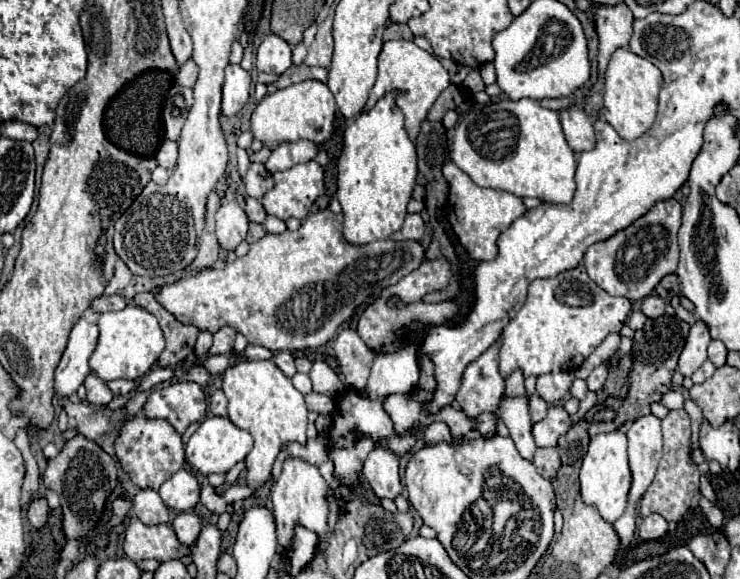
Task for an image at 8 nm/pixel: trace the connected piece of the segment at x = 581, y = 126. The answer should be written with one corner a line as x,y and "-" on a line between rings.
577,105
561,111
559,119
563,125
565,139
575,153
589,151
595,147
595,129
593,129
591,117
583,113

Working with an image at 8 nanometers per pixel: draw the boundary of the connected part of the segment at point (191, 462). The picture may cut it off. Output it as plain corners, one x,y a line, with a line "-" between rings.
213,415
213,417
203,419
199,429
187,441
185,461
193,473
201,473
201,475
227,473
233,465
243,461
251,449
253,449
253,437
247,431
237,429
227,417
215,417

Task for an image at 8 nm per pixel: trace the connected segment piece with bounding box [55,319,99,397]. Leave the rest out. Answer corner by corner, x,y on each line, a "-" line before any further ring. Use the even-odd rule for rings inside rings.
79,319
71,329
67,349
55,369
55,395
69,397
73,395
85,377
91,373
89,357
95,351
99,331
93,323

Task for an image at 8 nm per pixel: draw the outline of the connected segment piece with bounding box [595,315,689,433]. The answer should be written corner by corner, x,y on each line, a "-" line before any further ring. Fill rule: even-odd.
663,315
659,319
647,319
647,323
643,325
641,331
635,331
633,337
633,369
629,371
629,391
625,399
607,399
607,403
615,407
617,417
613,423
595,423
595,431
613,431
619,425
623,425
625,421
635,421
637,417
643,417
645,413
651,413
649,405
653,401
659,401
669,389
671,389
671,375
677,367
677,359
679,353
685,345
685,337
689,333
689,325
677,317
669,317

